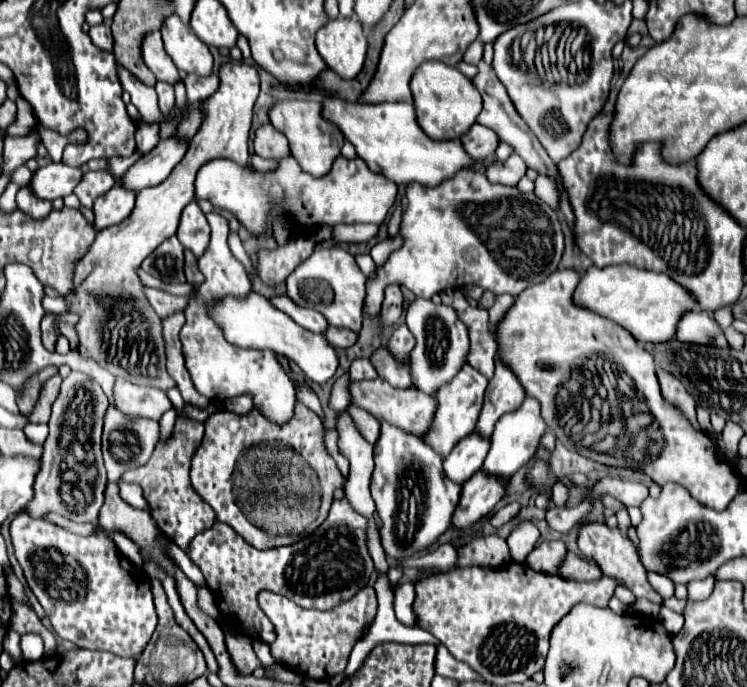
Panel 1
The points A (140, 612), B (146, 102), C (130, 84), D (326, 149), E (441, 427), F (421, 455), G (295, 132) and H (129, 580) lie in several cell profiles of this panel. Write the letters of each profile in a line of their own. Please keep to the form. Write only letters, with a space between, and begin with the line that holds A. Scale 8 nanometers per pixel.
A H
B C
D G
E
F

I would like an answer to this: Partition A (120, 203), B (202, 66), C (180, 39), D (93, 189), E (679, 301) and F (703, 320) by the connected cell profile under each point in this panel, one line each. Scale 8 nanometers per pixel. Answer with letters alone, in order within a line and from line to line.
A
B C
D
E
F

